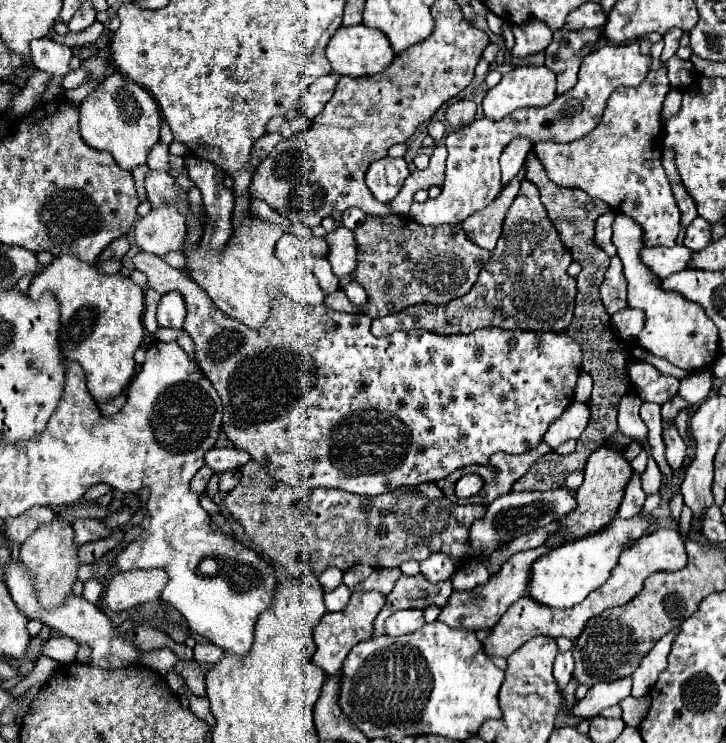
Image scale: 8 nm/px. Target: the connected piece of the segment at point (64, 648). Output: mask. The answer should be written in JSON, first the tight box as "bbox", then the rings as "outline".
{"bbox":[42,636,78,664],"outline":[[[58,636],[58,638],[48,638],[42,644],[42,654],[48,658],[54,658],[60,664],[68,664],[76,660],[76,650],[78,644],[66,636]]]}

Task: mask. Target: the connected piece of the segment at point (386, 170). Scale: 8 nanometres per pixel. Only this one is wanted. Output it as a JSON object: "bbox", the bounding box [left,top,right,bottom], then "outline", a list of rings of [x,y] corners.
{"bbox":[366,156,410,204],"outline":[[[386,156],[386,158],[370,164],[370,168],[366,172],[366,186],[370,188],[372,196],[378,202],[388,204],[398,196],[408,174],[410,172],[408,172],[408,164],[404,158]]]}

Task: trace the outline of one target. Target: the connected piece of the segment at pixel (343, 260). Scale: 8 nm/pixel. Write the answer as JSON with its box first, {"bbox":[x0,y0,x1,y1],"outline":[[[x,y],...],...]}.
{"bbox":[326,227,366,304],"outline":[[[344,227],[327,233],[326,240],[330,242],[330,264],[338,278],[340,290],[346,294],[346,298],[352,304],[364,304],[366,292],[364,288],[354,280],[354,268],[356,268],[356,242],[354,232]]]}

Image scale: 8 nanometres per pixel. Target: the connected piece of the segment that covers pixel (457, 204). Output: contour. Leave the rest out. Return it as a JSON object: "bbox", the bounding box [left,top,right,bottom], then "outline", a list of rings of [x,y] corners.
{"bbox":[410,44,650,224],"outline":[[[620,44],[620,46],[602,46],[588,54],[580,66],[578,82],[572,90],[558,96],[554,102],[542,108],[524,108],[512,112],[502,120],[480,118],[466,126],[456,128],[446,136],[448,162],[446,162],[446,180],[442,192],[434,200],[426,200],[422,204],[412,204],[410,218],[416,218],[418,224],[460,224],[474,212],[486,208],[501,193],[502,184],[496,180],[498,158],[502,150],[514,136],[528,136],[534,144],[538,140],[554,140],[554,142],[572,142],[588,134],[602,120],[602,112],[606,108],[608,96],[618,86],[638,86],[648,74],[650,56],[642,56],[638,52],[638,44]]]}

